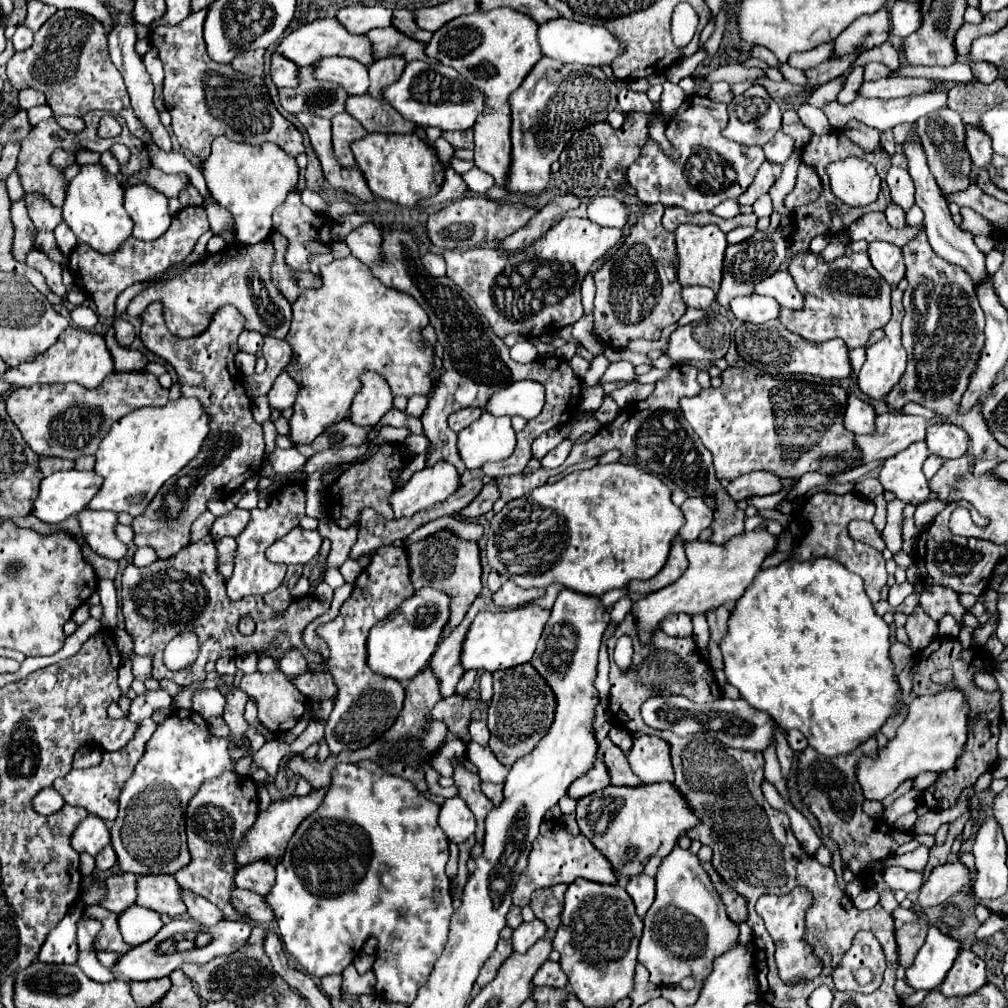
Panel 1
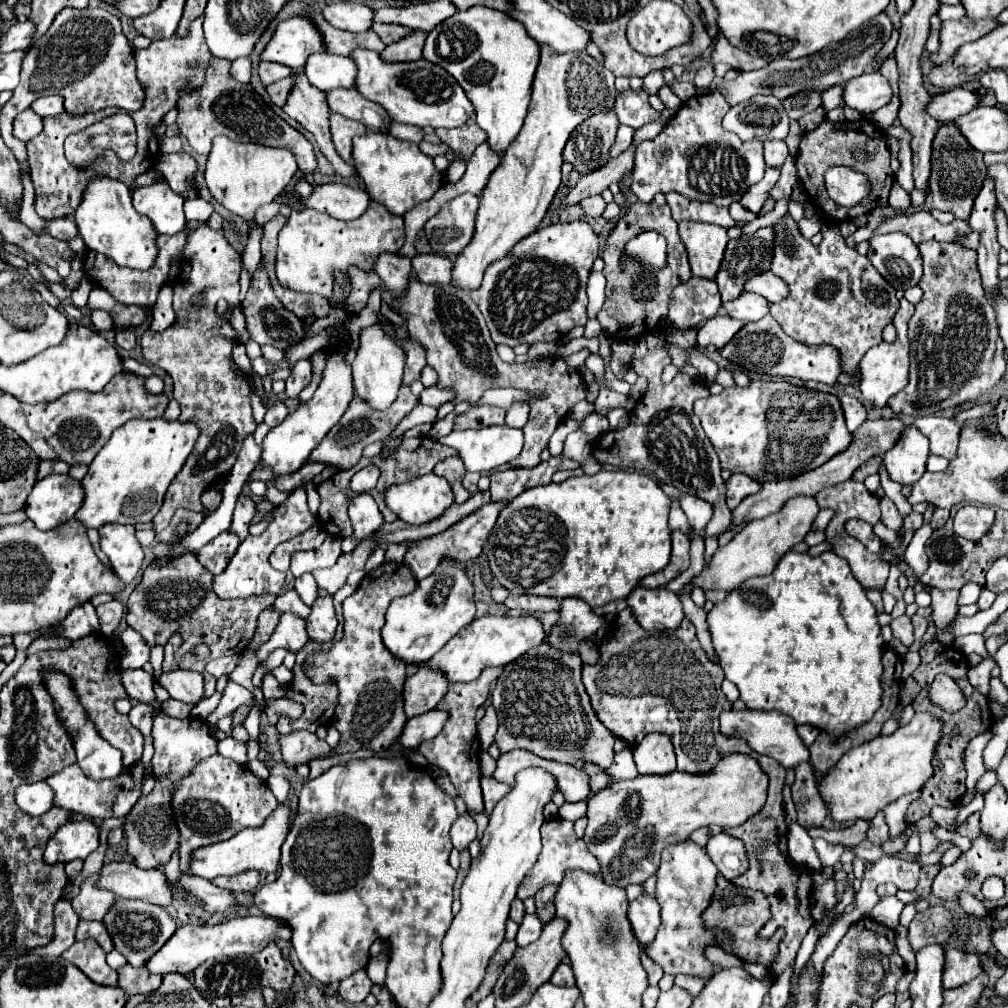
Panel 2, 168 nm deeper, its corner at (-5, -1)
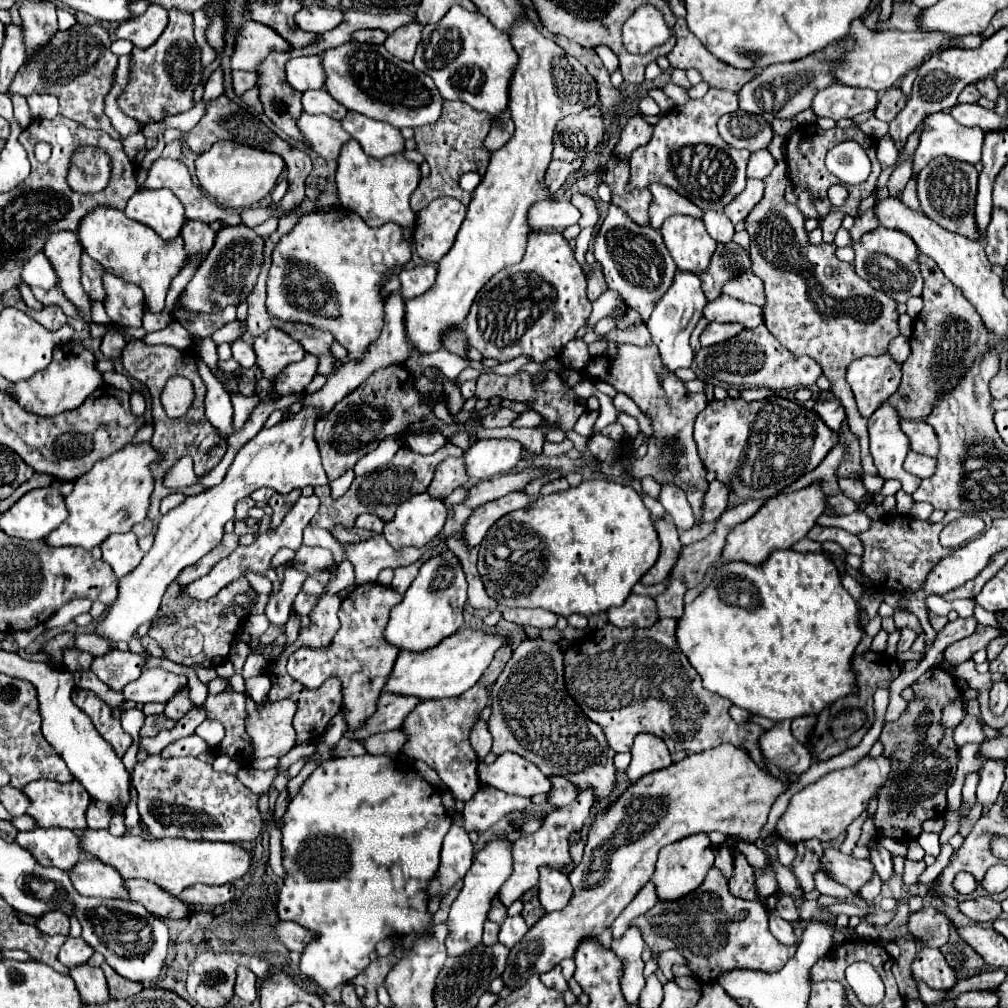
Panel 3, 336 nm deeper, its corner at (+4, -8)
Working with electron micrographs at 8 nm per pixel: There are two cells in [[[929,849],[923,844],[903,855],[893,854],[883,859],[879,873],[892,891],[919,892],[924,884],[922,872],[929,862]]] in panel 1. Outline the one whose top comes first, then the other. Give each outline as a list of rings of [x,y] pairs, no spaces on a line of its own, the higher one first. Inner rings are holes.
[[[923,844],[920,845],[916,850],[912,852],[907,852],[903,855],[893,854],[888,856],[888,858],[883,859],[883,866],[879,873],[885,870],[885,868],[890,868],[892,865],[900,865],[902,868],[914,870],[915,872],[923,872],[925,866],[929,862],[929,849]]]
[[[892,865],[885,868],[882,878],[892,891],[904,890],[907,893],[919,892],[921,885],[924,884],[922,874],[914,870],[902,868],[900,865]]]

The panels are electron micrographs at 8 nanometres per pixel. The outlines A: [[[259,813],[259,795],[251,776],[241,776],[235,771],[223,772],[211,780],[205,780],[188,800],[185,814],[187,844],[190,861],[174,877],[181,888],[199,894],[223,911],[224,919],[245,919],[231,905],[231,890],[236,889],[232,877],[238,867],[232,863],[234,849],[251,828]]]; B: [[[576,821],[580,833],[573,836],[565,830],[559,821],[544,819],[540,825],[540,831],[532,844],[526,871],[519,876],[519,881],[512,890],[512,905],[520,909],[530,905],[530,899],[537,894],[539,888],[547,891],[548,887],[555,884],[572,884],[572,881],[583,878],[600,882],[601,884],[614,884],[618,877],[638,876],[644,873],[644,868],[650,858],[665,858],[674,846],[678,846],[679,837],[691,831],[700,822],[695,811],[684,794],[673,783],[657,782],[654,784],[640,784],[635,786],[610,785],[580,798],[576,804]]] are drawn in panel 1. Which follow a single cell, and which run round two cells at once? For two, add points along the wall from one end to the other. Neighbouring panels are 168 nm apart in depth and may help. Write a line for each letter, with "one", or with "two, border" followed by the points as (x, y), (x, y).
A: one
B: two, border (580, 833), (589, 840), (590, 844), (610, 864), (611, 869), (618, 876)

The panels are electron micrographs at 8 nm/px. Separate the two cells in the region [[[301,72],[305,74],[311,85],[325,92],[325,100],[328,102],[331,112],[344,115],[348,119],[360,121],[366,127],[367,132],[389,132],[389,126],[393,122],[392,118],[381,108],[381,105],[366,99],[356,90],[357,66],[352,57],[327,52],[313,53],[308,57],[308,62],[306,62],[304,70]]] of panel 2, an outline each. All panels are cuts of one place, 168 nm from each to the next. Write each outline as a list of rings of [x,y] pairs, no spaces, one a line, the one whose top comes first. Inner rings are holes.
[[[313,53],[301,71],[311,85],[328,92],[336,88],[356,88],[357,66],[352,57]]]
[[[336,88],[325,92],[325,100],[331,112],[344,115],[348,119],[360,121],[367,132],[388,133],[392,118],[381,105],[361,96],[355,89]]]

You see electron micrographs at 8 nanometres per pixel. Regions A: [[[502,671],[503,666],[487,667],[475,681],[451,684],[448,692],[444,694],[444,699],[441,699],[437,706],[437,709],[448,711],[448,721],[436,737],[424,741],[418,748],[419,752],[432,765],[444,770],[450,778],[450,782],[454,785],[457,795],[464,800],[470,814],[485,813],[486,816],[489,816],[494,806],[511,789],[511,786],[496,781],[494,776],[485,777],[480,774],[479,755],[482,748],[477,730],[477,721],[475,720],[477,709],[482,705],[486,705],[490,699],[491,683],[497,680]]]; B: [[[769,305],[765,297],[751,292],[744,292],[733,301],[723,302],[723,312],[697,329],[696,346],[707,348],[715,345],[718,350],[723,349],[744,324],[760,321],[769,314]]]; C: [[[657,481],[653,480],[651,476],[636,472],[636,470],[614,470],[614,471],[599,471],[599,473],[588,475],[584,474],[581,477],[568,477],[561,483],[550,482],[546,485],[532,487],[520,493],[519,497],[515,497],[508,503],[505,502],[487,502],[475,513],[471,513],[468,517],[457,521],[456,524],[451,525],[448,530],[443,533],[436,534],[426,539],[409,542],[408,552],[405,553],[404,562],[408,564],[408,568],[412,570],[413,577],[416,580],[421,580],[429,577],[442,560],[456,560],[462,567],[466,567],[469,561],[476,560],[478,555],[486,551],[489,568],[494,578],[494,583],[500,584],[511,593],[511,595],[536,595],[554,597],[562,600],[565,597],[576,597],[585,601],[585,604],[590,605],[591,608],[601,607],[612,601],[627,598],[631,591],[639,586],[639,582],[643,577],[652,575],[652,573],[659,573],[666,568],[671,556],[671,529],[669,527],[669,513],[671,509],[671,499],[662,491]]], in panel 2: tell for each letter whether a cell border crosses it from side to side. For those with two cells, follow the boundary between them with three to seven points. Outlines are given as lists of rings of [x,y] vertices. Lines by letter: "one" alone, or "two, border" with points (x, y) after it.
A: two, border (483, 776), (480, 779), (480, 789), (485, 812)
B: two, border (722, 312), (734, 317), (745, 323)
C: two, border (505, 503), (499, 510), (495, 522), (486, 537), (486, 542), (483, 546), (485, 550)

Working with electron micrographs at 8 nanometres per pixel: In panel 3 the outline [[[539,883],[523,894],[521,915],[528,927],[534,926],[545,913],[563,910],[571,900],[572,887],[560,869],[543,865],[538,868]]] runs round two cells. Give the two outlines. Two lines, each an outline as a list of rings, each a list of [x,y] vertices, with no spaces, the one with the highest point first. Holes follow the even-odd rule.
[[[546,865],[539,867],[538,872],[539,903],[546,910],[546,913],[563,910],[573,894],[568,876],[564,876],[560,869]]]
[[[537,887],[523,894],[520,900],[522,900],[523,904],[523,911],[521,912],[523,919],[525,919],[528,927],[534,926],[546,913],[546,910],[539,903]]]

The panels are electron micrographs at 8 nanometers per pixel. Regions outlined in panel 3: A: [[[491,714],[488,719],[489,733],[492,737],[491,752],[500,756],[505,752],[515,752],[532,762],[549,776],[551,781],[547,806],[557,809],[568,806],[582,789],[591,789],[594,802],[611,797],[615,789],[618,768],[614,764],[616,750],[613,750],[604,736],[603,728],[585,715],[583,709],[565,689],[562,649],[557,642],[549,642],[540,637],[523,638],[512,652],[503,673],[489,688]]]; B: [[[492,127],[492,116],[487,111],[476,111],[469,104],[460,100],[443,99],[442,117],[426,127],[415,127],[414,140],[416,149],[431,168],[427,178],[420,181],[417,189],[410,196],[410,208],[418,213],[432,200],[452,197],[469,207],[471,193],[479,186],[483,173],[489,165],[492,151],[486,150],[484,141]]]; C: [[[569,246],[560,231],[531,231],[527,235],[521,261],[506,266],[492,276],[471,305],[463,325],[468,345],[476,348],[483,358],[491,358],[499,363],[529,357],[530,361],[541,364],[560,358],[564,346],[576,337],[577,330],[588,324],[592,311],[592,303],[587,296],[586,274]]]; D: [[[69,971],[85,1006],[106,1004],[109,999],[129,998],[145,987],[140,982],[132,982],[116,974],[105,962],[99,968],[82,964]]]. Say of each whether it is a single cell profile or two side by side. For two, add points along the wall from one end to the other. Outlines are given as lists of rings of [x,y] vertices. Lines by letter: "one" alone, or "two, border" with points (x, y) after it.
A: two, border (549, 776), (551, 774), (562, 776), (571, 782), (578, 792)
B: two, border (481, 173), (470, 169), (458, 178), (458, 185), (470, 193)
C: one
D: two, border (100, 966), (106, 982), (110, 998)

